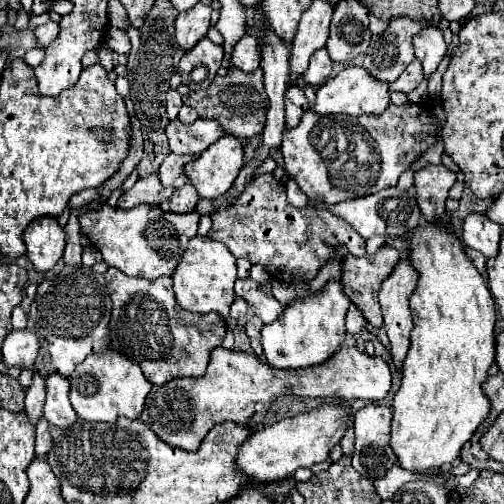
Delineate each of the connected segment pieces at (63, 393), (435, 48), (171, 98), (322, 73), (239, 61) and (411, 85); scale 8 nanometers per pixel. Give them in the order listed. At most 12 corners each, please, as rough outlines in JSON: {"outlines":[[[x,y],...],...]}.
{"outlines":[[[55,371],[45,377],[43,417],[55,427],[73,425],[69,381]],[[427,25],[413,37],[415,57],[429,77],[447,43],[439,27]],[[167,91],[167,117],[175,119],[181,109],[181,95]],[[327,49],[313,53],[305,81],[321,85],[331,73]],[[251,35],[233,47],[231,63],[251,73],[259,67],[261,47]],[[415,61],[389,87],[409,93],[421,81],[421,63]]]}

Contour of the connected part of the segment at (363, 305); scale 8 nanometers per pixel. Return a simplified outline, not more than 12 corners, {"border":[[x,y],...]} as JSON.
{"border":[[395,247],[345,255],[345,295],[373,327],[383,325],[377,293],[399,261]]}

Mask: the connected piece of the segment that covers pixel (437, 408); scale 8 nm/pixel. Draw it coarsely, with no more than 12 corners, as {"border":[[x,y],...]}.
{"border":[[443,225],[409,245],[391,447],[427,473],[489,415],[495,303]]}

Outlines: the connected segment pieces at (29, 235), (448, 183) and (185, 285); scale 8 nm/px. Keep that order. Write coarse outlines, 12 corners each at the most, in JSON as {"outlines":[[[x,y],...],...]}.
{"outlines":[[[41,217],[23,233],[27,257],[49,271],[65,249],[65,227]],[[445,165],[415,173],[419,209],[441,221],[455,173]],[[189,241],[173,273],[177,303],[227,317],[237,259],[221,241]]]}

